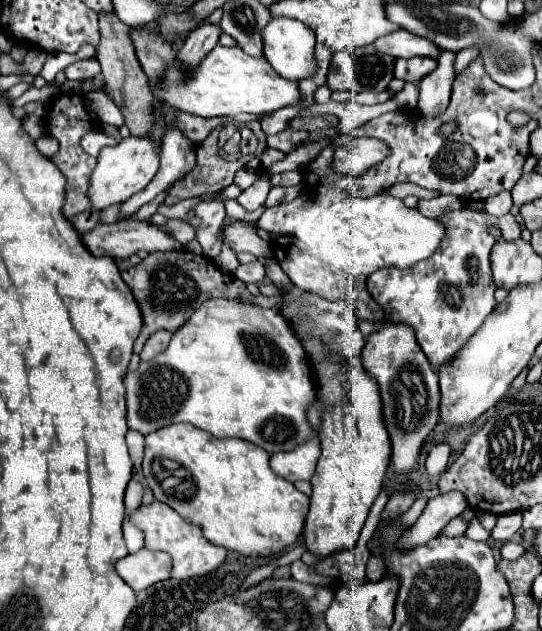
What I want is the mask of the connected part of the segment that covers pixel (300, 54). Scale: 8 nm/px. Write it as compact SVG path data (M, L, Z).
M272 17L268 27L262 31L262 37L264 37L264 55L276 73L280 73L284 79L290 81L302 81L314 77L318 69L318 61L314 55L314 35L304 23L294 19Z

